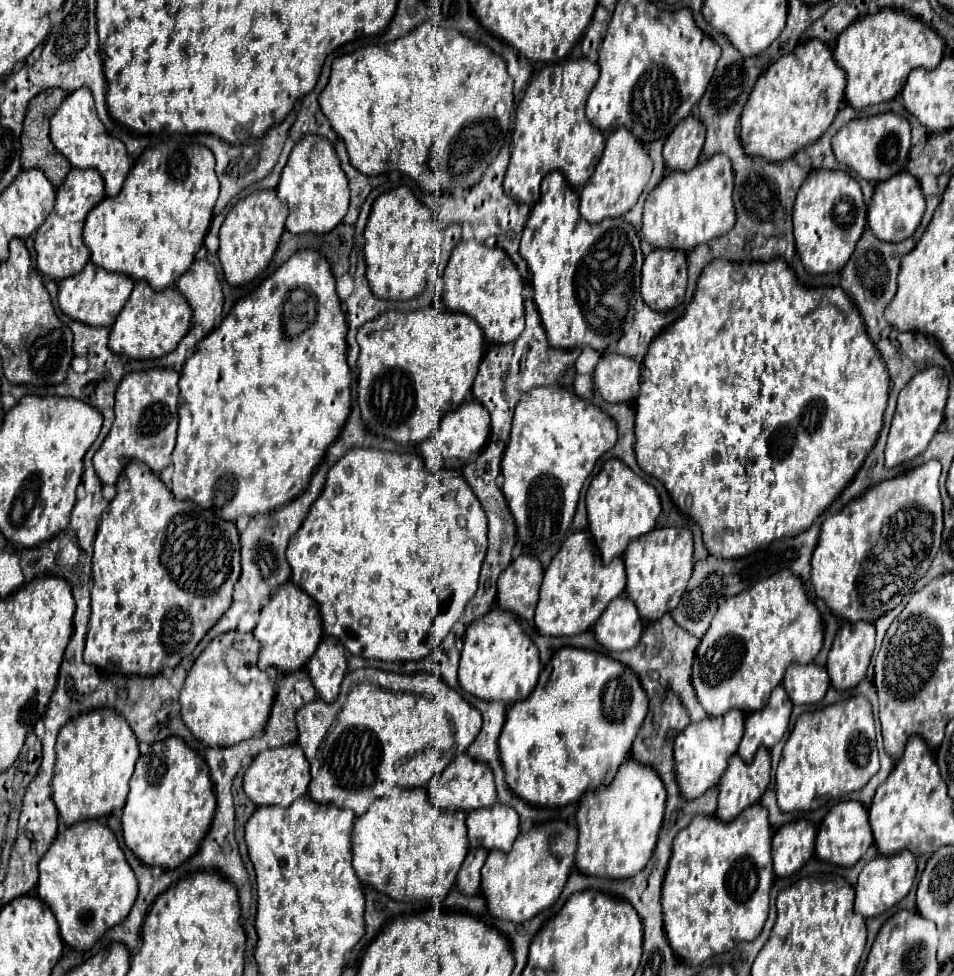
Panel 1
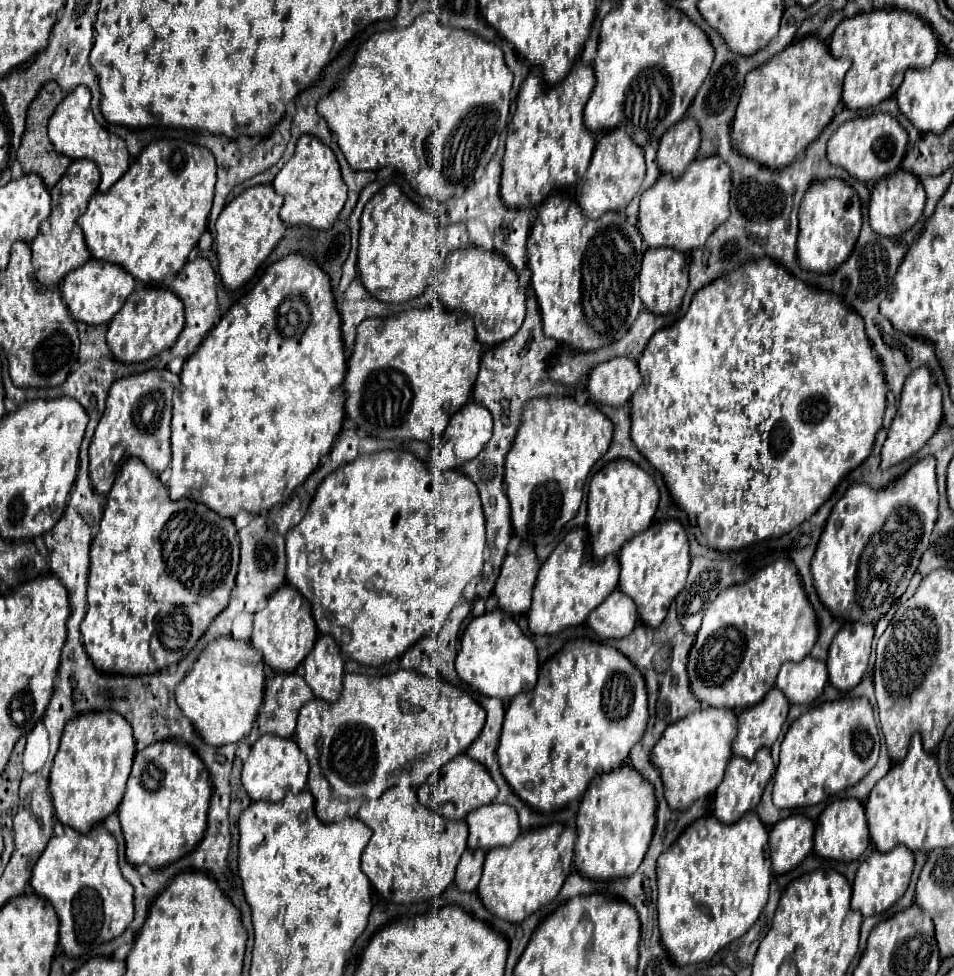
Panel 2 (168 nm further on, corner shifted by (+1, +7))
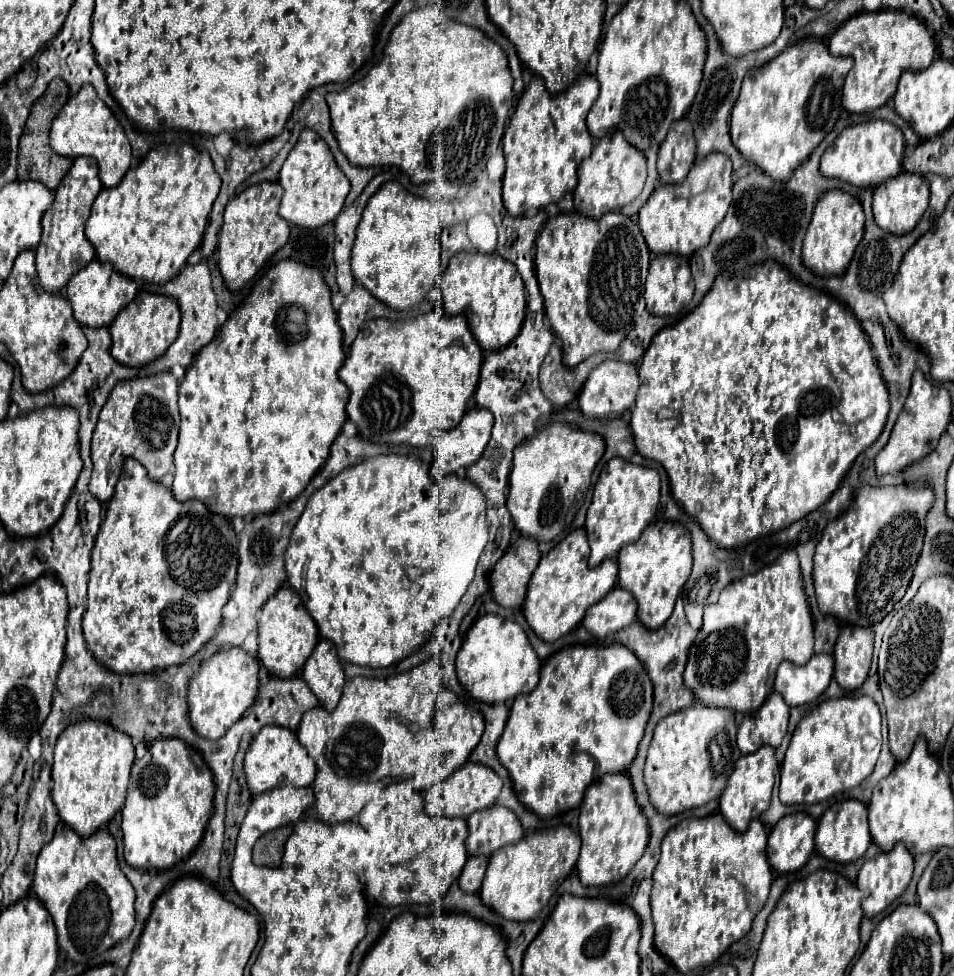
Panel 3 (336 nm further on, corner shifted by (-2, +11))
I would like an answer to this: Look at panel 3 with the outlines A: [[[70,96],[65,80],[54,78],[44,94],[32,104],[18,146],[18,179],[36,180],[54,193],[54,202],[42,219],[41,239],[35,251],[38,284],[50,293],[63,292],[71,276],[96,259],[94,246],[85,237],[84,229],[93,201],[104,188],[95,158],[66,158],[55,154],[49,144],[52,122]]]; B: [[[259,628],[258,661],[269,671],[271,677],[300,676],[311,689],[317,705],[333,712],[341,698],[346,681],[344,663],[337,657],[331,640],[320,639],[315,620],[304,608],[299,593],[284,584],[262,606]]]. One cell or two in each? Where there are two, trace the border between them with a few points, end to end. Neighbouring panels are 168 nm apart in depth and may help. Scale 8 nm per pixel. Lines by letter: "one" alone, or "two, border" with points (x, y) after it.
A: two, border (73, 159), (72, 164), (53, 191)
B: two, border (320, 639), (305, 660), (299, 675)

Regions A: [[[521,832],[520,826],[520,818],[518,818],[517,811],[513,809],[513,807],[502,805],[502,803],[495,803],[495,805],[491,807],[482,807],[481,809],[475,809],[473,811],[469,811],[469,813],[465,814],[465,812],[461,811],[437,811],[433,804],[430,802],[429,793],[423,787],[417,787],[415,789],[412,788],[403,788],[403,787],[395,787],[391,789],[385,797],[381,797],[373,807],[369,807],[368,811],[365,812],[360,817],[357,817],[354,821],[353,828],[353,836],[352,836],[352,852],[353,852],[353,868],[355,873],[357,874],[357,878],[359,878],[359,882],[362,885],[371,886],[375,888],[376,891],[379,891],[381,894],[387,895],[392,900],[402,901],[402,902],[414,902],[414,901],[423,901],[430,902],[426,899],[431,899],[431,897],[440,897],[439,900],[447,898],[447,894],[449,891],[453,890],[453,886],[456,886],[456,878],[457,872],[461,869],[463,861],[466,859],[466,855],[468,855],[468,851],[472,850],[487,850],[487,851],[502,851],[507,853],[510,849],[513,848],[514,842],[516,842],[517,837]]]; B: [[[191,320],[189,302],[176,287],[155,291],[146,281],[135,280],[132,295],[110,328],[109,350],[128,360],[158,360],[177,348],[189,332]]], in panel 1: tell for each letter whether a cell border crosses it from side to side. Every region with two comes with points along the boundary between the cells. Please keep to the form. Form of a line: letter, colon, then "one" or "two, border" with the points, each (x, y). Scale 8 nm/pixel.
A: two, border (466, 814), (465, 823), (468, 845), (471, 848)
B: one

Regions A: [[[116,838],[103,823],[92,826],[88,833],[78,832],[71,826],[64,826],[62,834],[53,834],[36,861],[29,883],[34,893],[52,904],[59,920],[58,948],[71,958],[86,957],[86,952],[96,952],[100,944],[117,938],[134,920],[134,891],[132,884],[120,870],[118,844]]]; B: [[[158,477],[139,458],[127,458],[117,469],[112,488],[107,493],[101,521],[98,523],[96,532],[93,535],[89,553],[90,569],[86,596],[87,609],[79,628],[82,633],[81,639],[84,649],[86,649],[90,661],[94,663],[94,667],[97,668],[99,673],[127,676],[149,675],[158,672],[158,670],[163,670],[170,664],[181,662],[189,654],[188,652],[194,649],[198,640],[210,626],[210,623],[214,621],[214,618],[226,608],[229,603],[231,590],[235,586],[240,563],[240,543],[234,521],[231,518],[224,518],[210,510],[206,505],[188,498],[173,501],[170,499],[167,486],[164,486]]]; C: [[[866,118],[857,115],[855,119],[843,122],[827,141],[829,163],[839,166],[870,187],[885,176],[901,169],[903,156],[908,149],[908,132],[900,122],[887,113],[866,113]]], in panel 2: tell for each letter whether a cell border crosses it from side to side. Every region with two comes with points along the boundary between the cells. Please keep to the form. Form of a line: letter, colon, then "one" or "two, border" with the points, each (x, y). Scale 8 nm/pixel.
A: one
B: one
C: one

